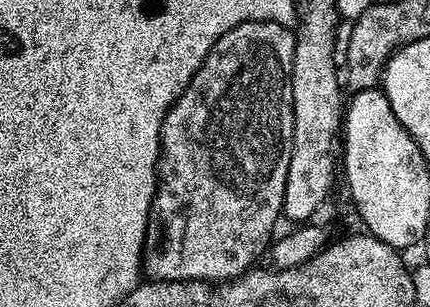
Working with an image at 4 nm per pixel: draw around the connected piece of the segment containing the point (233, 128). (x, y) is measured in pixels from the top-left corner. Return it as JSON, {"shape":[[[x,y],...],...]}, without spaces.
{"shape":[[[250,19],[247,23],[236,25],[226,31],[212,45],[205,61],[192,77],[192,81],[180,93],[180,97],[168,109],[162,122],[158,145],[160,154],[156,168],[154,202],[150,209],[150,220],[146,223],[146,242],[144,244],[144,271],[151,280],[160,279],[201,279],[207,285],[217,285],[223,281],[238,278],[255,266],[254,258],[267,250],[274,231],[282,215],[282,202],[288,181],[288,165],[292,161],[292,133],[294,114],[292,113],[292,57],[296,35],[285,23],[273,23],[263,19]]]}

